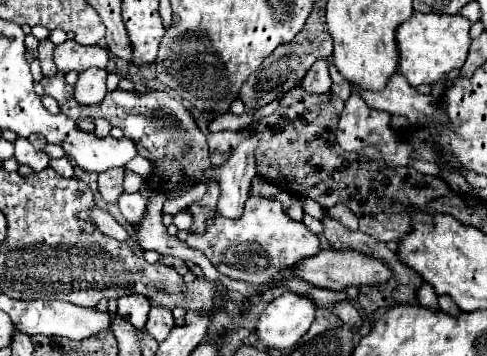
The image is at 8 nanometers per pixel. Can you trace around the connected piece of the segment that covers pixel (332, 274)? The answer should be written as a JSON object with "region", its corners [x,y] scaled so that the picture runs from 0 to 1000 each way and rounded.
{"region":[[[659,702],[647,719],[634,719],[602,747],[602,770],[639,803],[671,809],[671,815],[708,815],[713,803],[741,803],[749,792],[791,792],[799,781],[799,758],[791,758],[786,736],[774,736],[770,725],[749,725],[745,713],[725,713],[725,702],[708,702],[700,713],[696,702]]]}

